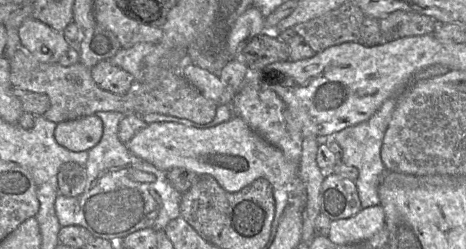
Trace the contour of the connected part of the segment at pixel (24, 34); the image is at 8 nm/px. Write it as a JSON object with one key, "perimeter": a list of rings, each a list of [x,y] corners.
{"perimeter":[[[26,18],[18,28],[20,47],[43,63],[58,63],[69,43],[63,32],[33,18]]]}

